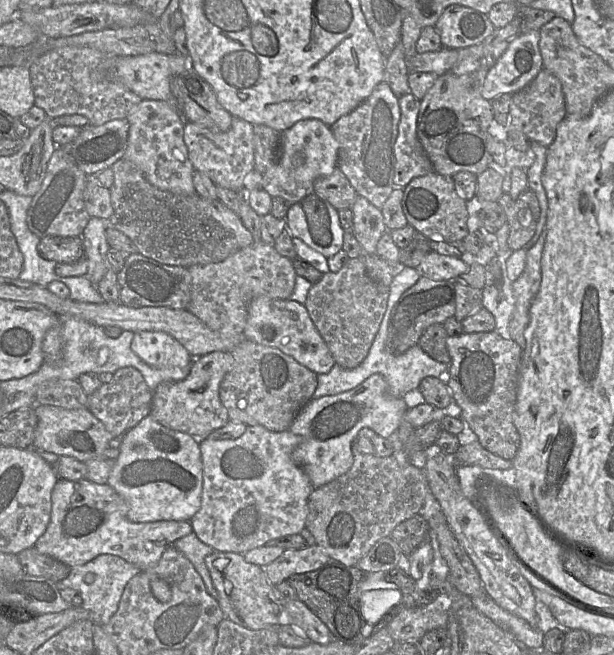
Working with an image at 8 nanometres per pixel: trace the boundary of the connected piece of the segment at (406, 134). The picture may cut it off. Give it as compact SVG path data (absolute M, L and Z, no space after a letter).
M412 93L400 96L400 121L394 145L395 173L393 185L405 188L417 177L433 173L433 164L417 136L417 118L420 100Z

